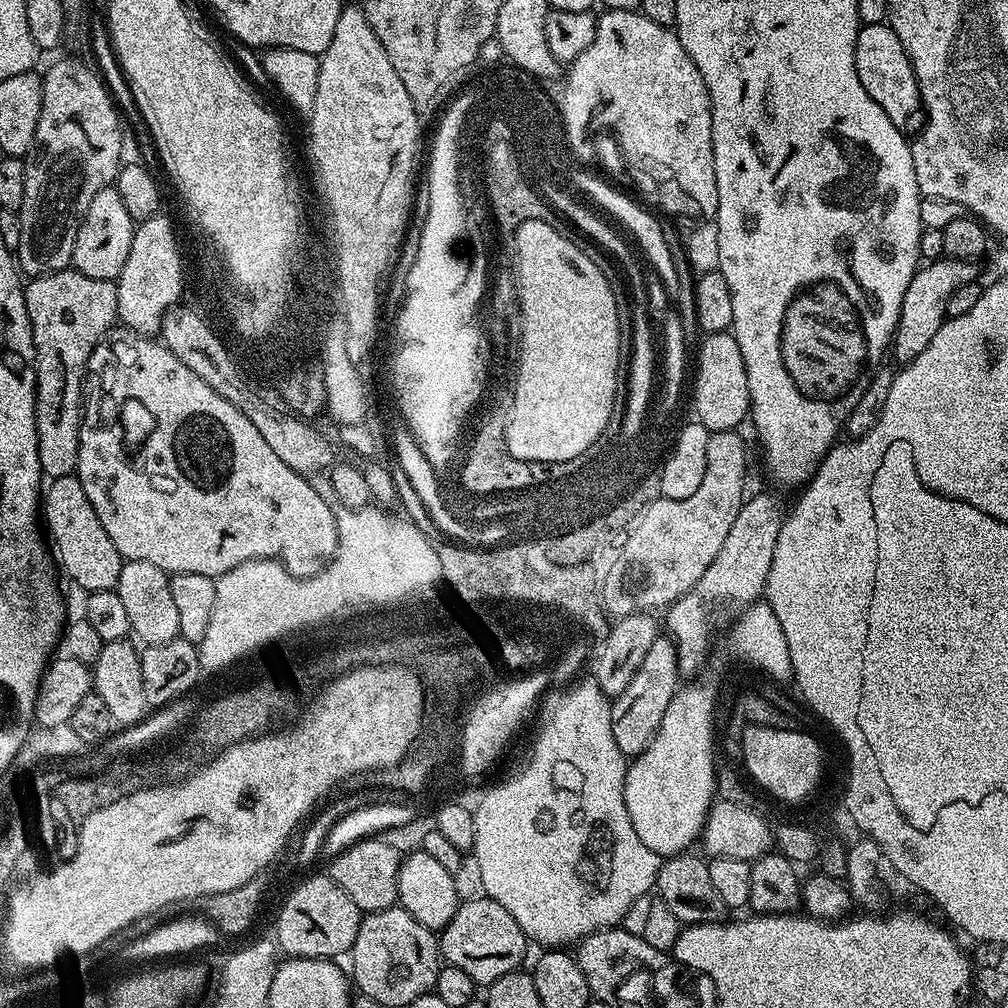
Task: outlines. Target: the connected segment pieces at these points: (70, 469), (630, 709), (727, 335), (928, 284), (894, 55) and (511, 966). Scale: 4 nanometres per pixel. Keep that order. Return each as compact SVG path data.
M69 266L61 272L33 276L25 283L26 314L32 327L32 341L36 347L36 429L38 430L38 462L45 477L57 480L75 473L80 445L82 419L82 393L86 388L88 359L100 341L113 331L118 317L118 294L111 280L90 278Z
M668 638L657 639L647 651L646 658L638 666L630 684L622 690L620 696L612 700L614 742L618 742L618 750L622 750L626 758L643 754L649 742L654 739L656 731L660 729L662 714L666 714L666 706L670 706L670 702L676 697L681 680L676 645Z
M731 331L727 332L714 332L703 337L704 341L700 344L700 353L696 356L696 385L692 388L692 408L696 411L695 419L702 426L706 426L709 433L713 432L730 432L739 429L740 423L747 421L750 416L750 390L746 386L746 366L742 362L742 350L738 350L738 342L735 336L732 335Z
M941 258L917 267L914 278L910 278L910 286L906 286L906 294L902 294L902 310L896 323L896 335L892 337L890 345L891 355L896 355L901 365L918 358L918 354L922 354L922 350L930 346L934 334L938 334L940 325L946 319L950 294L973 283L980 272L980 266L971 260Z
M887 23L863 25L856 39L854 62L858 70L858 82L866 86L866 94L886 110L886 118L905 134L919 133L924 126L926 113L920 99L920 87L912 69L910 58L894 30Z
M477 895L477 900L465 899L458 906L454 918L439 933L438 943L441 957L447 963L458 966L458 970L470 974L478 986L487 986L521 967L524 955L528 952L530 941L524 931L514 922L514 914L506 906L489 900L487 896Z

